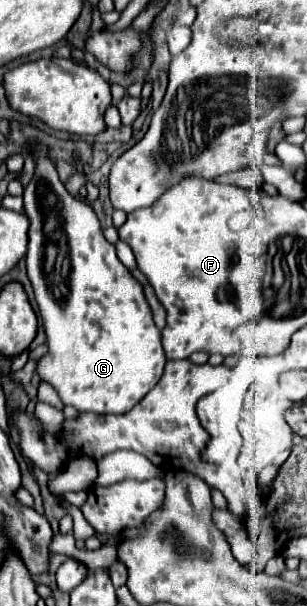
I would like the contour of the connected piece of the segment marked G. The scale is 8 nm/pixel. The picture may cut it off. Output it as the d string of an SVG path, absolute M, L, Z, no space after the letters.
M25 143L23 153L31 155L35 161L35 177L23 191L25 211L31 221L27 273L35 289L49 343L49 355L39 359L39 377L49 381L57 389L61 401L73 405L77 411L125 413L159 381L159 375L163 373L167 359L161 347L161 331L151 319L141 285L119 261L115 245L103 237L91 205L71 197L59 181L47 147L43 143Z

